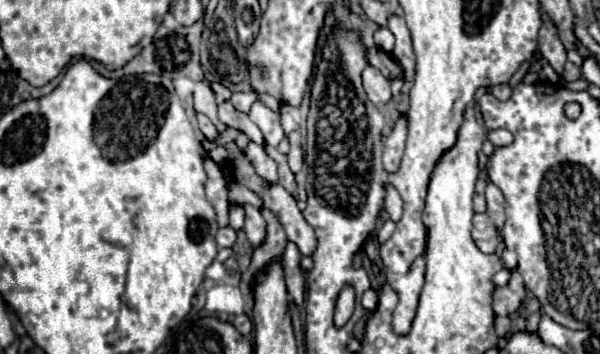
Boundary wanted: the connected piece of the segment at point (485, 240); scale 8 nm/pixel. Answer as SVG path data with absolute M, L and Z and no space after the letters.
M475 213L473 217L473 241L483 253L493 253L499 243L499 231L489 221L487 213Z

